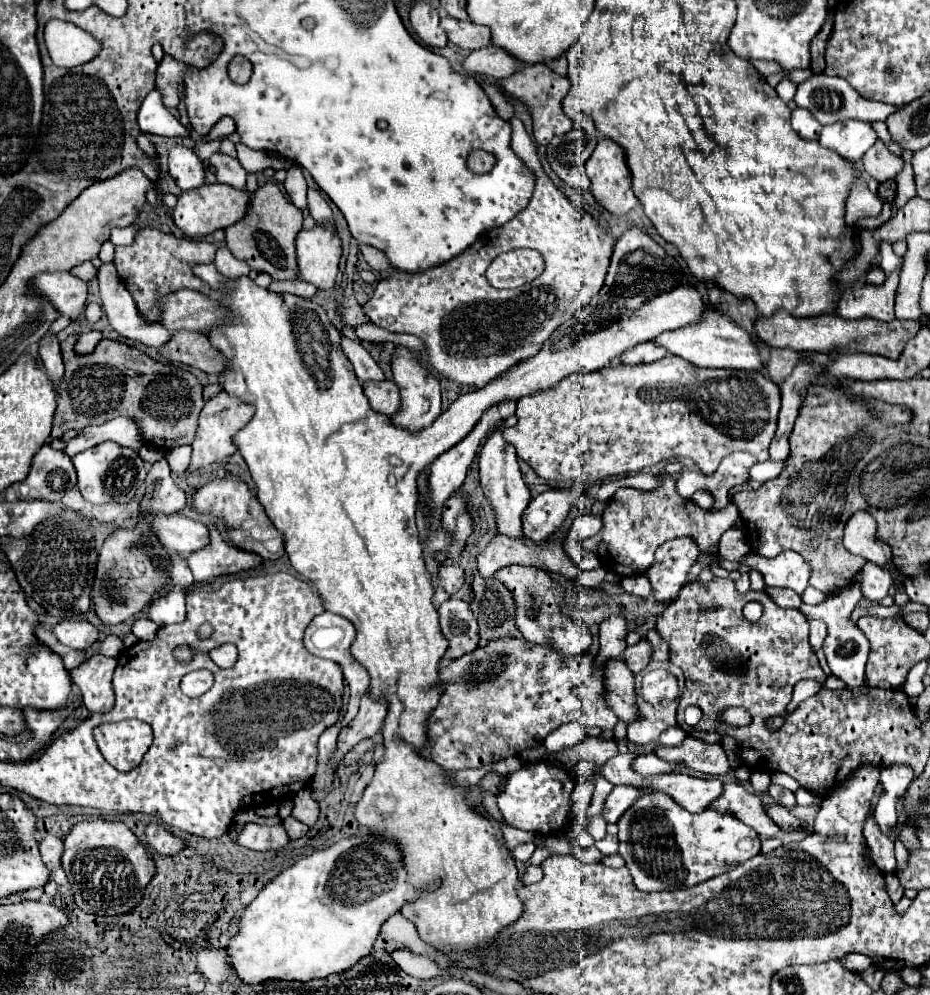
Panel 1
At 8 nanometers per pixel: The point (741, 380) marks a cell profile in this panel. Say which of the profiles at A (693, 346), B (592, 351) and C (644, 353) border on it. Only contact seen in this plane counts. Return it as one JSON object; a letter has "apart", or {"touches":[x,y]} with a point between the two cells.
{"A":{"touches":[711,368]},"B":{"touches":[563,379]},"C":{"touches":[642,363]}}

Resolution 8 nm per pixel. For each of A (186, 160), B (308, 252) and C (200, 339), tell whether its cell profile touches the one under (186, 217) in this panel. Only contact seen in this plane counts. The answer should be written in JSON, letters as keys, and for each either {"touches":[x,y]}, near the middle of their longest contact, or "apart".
{"A":{"touches":[192,188]},"B":"apart","C":"apart"}

